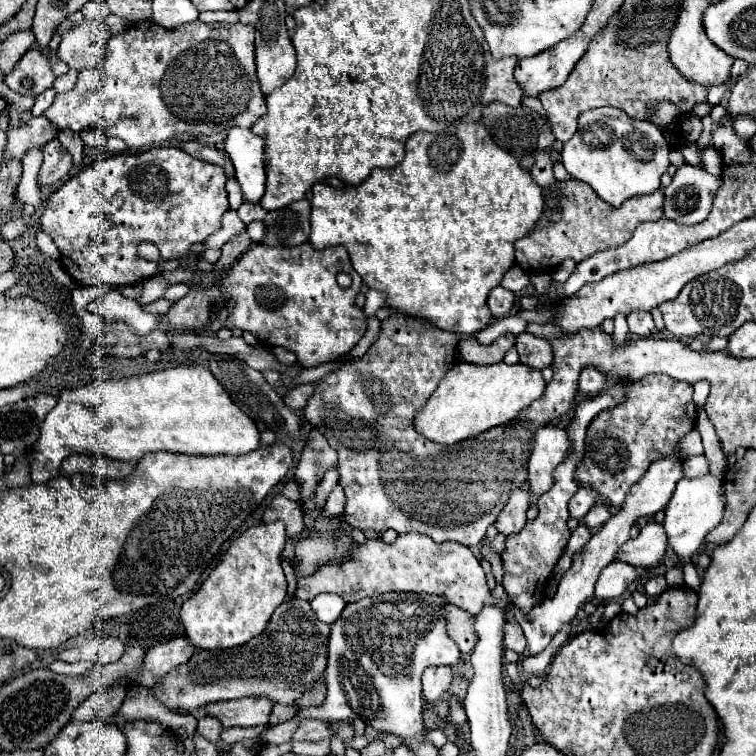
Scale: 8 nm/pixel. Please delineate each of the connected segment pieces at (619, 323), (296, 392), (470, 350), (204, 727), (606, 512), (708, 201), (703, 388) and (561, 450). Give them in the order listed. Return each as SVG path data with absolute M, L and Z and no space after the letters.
M618 315L616 319L614 319L614 323L616 323L616 329L614 329L614 341L616 343L624 343L624 341L628 341L628 325L626 325L626 317L624 315Z
M304 383L304 385L298 385L298 387L292 387L288 389L288 393L282 397L282 401L286 403L286 407L298 411L306 405L306 399L310 397L310 391L312 391L312 383Z
M512 333L498 337L490 345L482 345L474 337L466 337L466 339L460 339L456 355L460 361L466 361L466 363L494 365L494 363L500 363L504 359L504 355L512 347L512 343L514 343Z
M202 717L202 719L198 719L198 733L202 733L206 739L218 743L220 733L222 733L222 725L214 717Z
M596 503L590 509L590 513L582 519L582 523L586 527L590 527L590 529L596 529L596 527L602 527L606 523L606 519L610 519L610 517L612 517L612 509L608 505L604 505L604 503Z
M684 163L664 189L664 211L670 215L668 219L678 223L702 223L712 209L714 191L718 191L718 177L706 173L702 167Z
M696 381L694 383L694 403L698 405L698 409L704 407L704 401L708 397L708 391L710 391L710 383L708 381Z
M544 425L534 435L534 449L528 461L528 489L534 495L546 493L554 479L554 467L568 455L568 433L566 429Z

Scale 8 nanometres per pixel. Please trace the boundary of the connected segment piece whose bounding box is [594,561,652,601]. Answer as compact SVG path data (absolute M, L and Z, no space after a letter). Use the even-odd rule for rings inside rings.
M614 561L610 565L604 567L604 571L600 573L598 581L596 581L596 591L594 597L598 601L610 601L610 599L618 599L626 587L636 579L636 577L648 577L652 571L650 569L636 569L628 563L622 561Z

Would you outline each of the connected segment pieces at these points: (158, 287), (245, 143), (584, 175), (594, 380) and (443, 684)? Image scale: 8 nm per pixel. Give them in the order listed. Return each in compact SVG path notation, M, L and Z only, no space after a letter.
M154 275L154 277L150 277L150 279L146 279L144 283L142 283L142 297L138 299L140 303L152 303L152 301L158 301L158 299L162 299L162 295L164 295L164 291L170 287L170 283L162 277L162 275Z
M232 127L228 131L224 149L236 167L236 179L242 185L244 201L258 203L264 195L264 139L250 129Z
M602 107L588 109L578 117L574 137L564 143L562 165L574 179L588 183L600 199L620 207L626 199L654 193L660 187L660 177L670 165L668 153L670 147L660 127L650 121L630 119L620 109Z
M586 367L582 369L582 375L580 375L580 391L588 397L594 397L598 395L606 385L606 375L602 375L602 371L594 369L594 367Z
M440 665L440 667L428 667L424 671L424 675L422 675L424 699L430 701L430 703L436 701L436 699L440 699L440 695L448 691L448 687L452 683L452 677L454 677L454 673L452 673L450 667L444 667L444 665Z

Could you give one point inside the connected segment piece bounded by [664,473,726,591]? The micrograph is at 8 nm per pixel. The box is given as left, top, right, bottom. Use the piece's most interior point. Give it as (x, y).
(697, 506)

